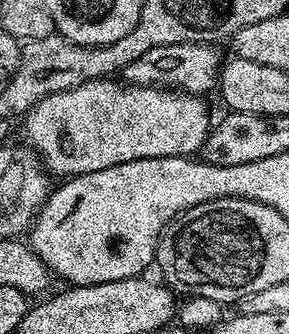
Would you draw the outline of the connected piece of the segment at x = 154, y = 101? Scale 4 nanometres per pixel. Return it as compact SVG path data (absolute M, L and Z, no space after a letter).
M114 78L94 79L88 83L77 85L73 89L65 89L53 93L40 101L34 109L27 112L23 131L27 134L26 142L32 151L43 160L43 166L52 176L63 175L59 177L70 177L73 175L84 175L85 173L97 173L101 169L109 169L109 165L125 165L125 161L137 161L138 159L148 159L149 157L169 157L170 155L194 156L202 152L203 143L213 126L213 119L207 112L208 100L201 95L188 95L186 91L178 89L168 89L165 87L137 87L134 83L126 81L116 81Z

